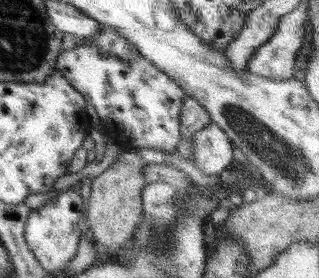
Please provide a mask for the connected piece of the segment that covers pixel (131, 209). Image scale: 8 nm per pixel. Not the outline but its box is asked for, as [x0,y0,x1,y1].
[86,150,147,248]

